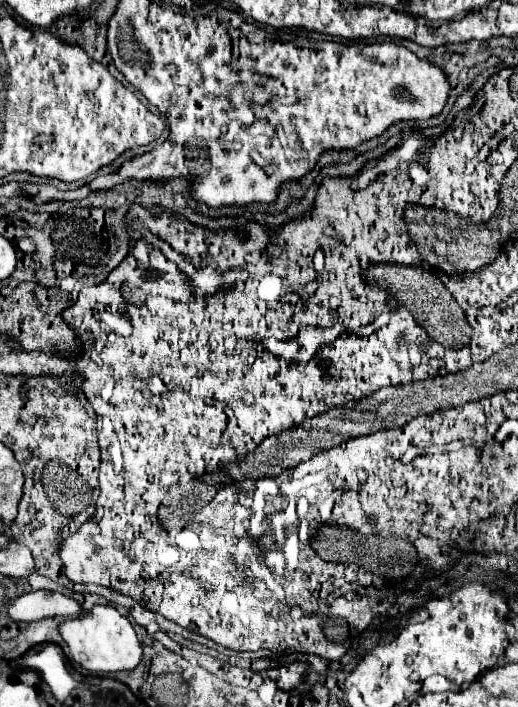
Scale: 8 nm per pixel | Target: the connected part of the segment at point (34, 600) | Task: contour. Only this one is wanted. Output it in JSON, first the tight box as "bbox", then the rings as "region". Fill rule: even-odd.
{"bbox":[7,590,81,622],"region":[[[35,590],[25,592],[13,600],[7,602],[7,614],[15,622],[35,622],[45,616],[79,616],[81,606],[73,598],[51,592],[51,590]]]}

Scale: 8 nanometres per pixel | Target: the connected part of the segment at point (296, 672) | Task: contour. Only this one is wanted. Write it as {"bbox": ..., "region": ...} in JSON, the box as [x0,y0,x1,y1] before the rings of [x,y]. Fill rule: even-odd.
{"bbox":[267,662,307,690],"region":[[[291,662],[291,664],[281,664],[277,668],[267,670],[267,676],[271,680],[275,680],[279,690],[291,690],[291,688],[301,684],[305,672],[307,672],[307,664],[305,662]]]}

